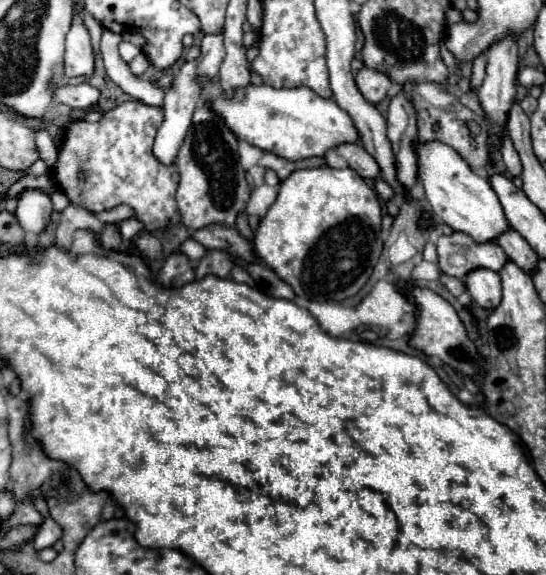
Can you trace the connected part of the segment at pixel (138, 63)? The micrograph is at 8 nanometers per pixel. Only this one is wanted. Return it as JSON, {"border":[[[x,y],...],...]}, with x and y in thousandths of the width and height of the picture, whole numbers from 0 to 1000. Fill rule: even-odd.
{"border":[[[256,92],[256,96],[253,96],[245,106],[238,106],[234,113],[238,113],[238,120],[242,120],[245,130],[260,130],[260,127],[275,117],[275,103],[271,103],[264,92]]]}

